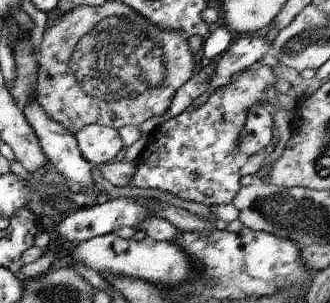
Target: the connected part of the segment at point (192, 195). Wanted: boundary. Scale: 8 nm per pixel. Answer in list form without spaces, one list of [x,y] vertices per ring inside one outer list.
[[[269,65],[247,68],[233,75],[227,86],[217,89],[209,95],[208,99],[192,111],[183,110],[180,114],[163,124],[155,126],[149,137],[148,144],[136,160],[136,168],[132,175],[130,185],[151,189],[168,191],[181,199],[202,203],[214,208],[217,205],[227,212],[227,208],[239,185],[239,168],[245,163],[247,157],[236,150],[236,139],[240,136],[241,126],[244,124],[246,111],[255,104],[261,104],[259,99],[264,99],[265,85],[274,85],[276,78]]]

